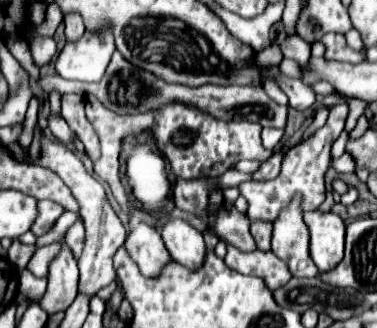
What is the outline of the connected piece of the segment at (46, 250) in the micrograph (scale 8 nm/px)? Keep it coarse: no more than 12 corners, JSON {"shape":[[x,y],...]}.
{"shape":[[58,243],[40,247],[27,269],[37,277],[47,277],[52,257],[60,253]]}

